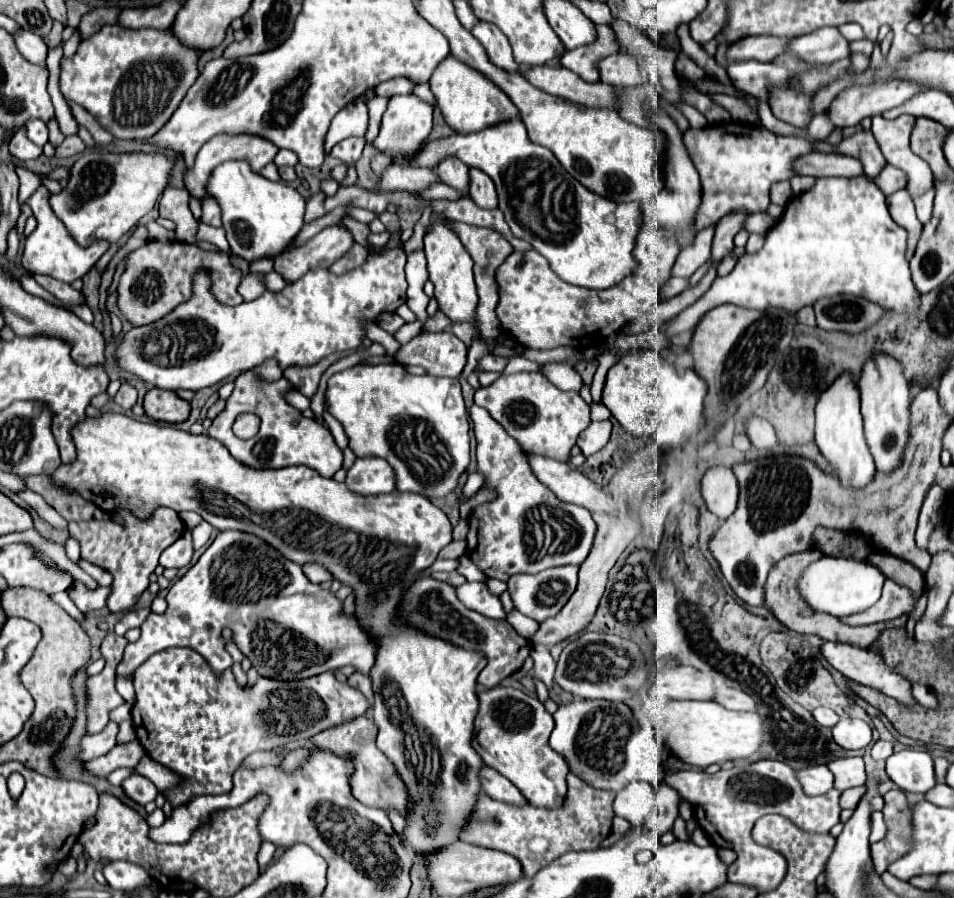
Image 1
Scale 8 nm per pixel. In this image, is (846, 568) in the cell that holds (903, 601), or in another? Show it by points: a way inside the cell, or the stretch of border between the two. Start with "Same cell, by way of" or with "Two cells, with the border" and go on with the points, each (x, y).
Two cells, with the border (840, 618), (867, 611), (878, 603), (883, 593), (884, 577)

